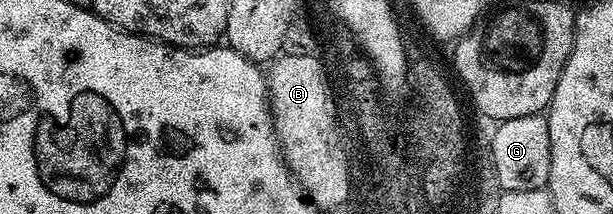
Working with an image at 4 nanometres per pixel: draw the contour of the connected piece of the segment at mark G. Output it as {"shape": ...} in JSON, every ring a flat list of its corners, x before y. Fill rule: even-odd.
{"shape":[[542,113,529,116,517,116,496,125,491,134,491,166,495,169,493,178,499,182,500,191,533,192,542,190,549,180,549,160,551,159,551,145,549,144,549,124]]}

